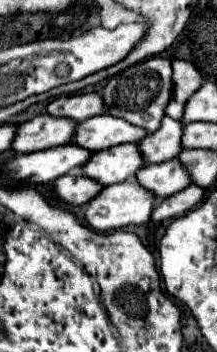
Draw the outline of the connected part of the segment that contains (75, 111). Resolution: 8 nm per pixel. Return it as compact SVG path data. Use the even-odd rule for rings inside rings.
M98 93L86 95L62 95L46 105L46 113L52 117L66 117L76 123L104 113L104 101Z

